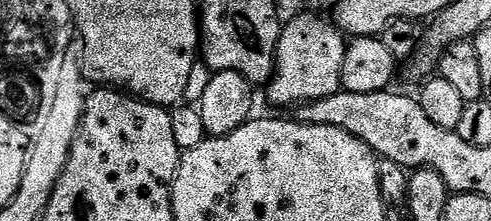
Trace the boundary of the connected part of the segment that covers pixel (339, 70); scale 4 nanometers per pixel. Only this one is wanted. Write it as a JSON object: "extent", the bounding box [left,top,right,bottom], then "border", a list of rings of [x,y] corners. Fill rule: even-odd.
{"extent":[265,16,349,109],"border":[[[295,16],[283,24],[279,50],[275,56],[275,75],[265,88],[269,103],[290,109],[329,98],[343,88],[343,67],[349,44],[344,33],[330,19],[327,20],[319,16]]]}

